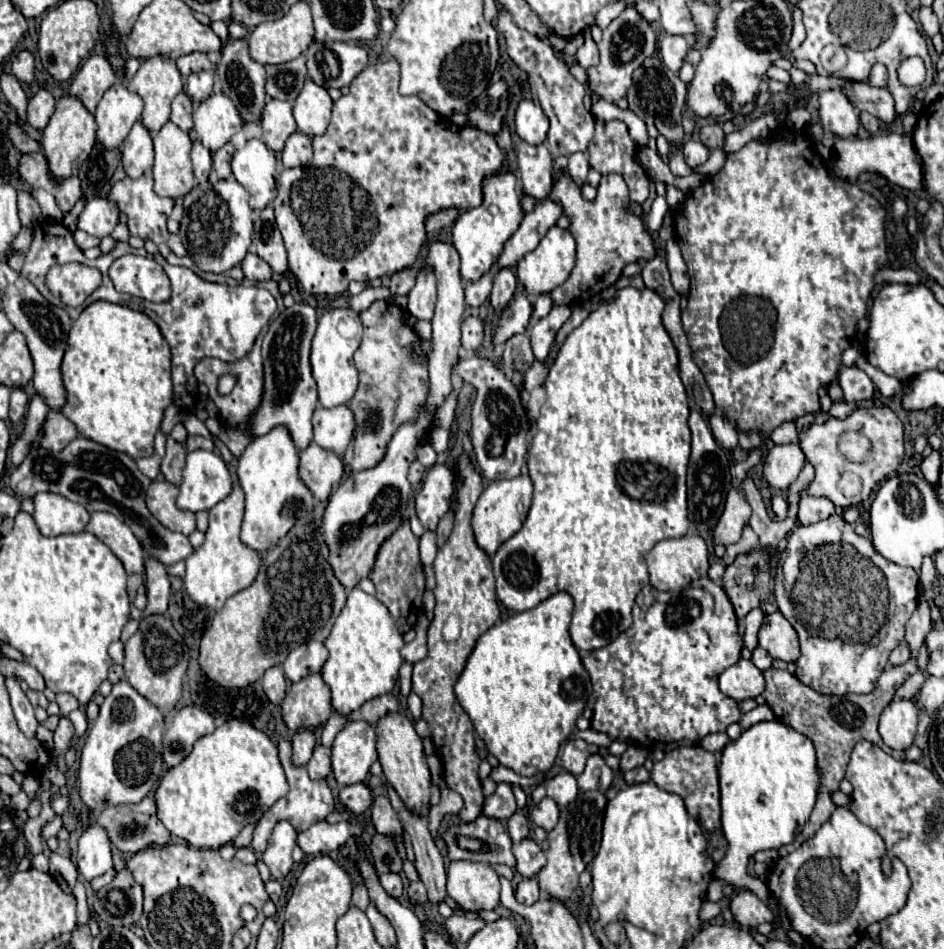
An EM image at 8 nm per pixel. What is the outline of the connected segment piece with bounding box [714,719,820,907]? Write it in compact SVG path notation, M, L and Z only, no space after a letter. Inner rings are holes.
M778 719L762 721L746 729L738 741L726 745L720 753L720 793L722 793L722 833L728 841L726 857L716 865L714 877L718 881L730 883L734 887L747 887L770 907L769 890L761 880L750 880L746 873L748 859L762 849L780 849L794 841L794 835L808 821L812 807L816 803L818 793L818 769L816 769L816 753L812 741L808 741L802 733L796 733L792 727L786 727Z

